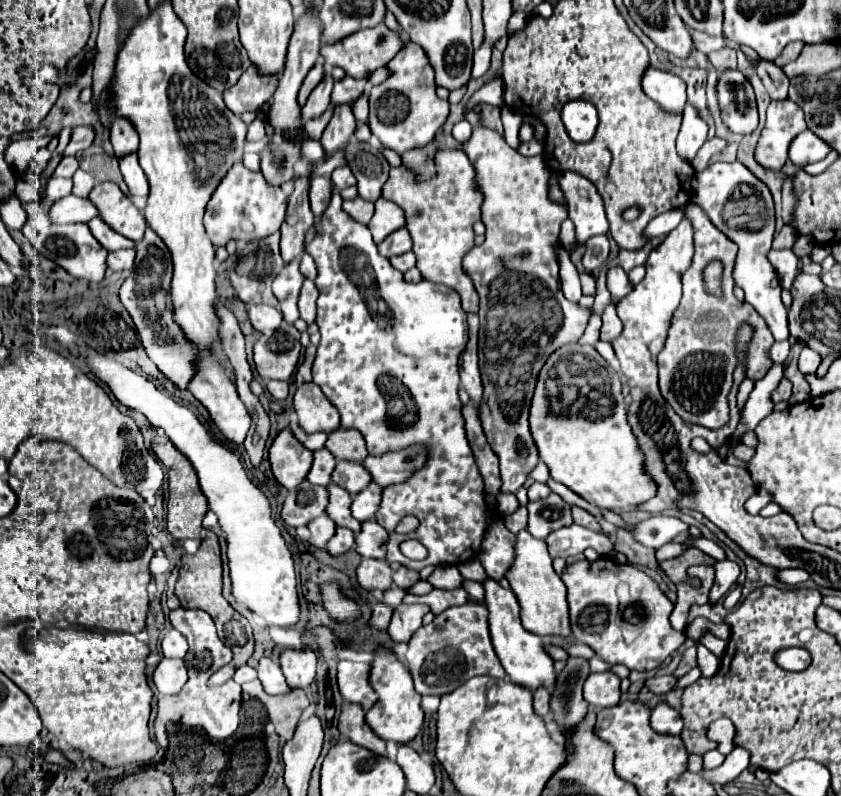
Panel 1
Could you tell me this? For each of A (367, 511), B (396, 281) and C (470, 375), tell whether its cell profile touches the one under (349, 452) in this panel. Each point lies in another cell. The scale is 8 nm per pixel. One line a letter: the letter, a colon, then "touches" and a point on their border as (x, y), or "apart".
A: apart
B: touches (359, 433)
C: apart

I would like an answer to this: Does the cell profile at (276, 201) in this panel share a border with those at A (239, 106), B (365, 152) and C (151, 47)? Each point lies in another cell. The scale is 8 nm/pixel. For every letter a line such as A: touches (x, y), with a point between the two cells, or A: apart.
A: apart
B: apart
C: touches (208, 201)

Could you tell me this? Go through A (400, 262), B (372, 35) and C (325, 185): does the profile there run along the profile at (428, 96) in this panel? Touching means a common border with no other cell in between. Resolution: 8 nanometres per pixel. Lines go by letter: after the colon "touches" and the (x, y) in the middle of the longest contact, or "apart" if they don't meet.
A: apart
B: touches (398, 36)
C: apart

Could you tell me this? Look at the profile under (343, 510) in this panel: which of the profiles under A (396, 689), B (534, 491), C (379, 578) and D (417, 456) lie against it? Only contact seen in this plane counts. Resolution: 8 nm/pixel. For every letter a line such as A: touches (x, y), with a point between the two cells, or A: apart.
A: apart
B: apart
C: apart
D: apart

